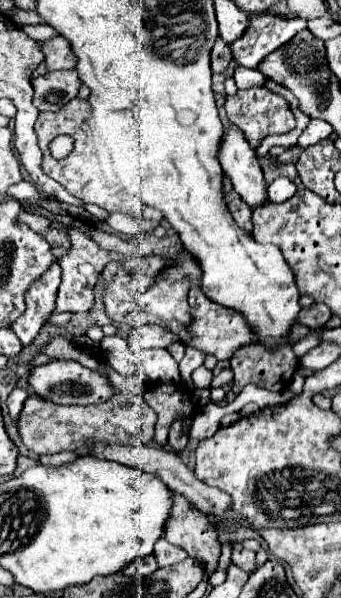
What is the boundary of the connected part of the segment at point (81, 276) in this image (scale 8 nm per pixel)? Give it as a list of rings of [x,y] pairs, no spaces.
[[[71,228],[69,230],[69,238],[71,238],[71,250],[59,260],[59,266],[63,270],[63,278],[61,278],[61,286],[59,286],[59,292],[57,292],[57,304],[55,304],[55,310],[53,314],[59,314],[59,312],[85,312],[93,306],[93,286],[97,282],[97,276],[101,274],[101,270],[105,268],[107,262],[111,260],[121,260],[123,256],[117,254],[117,252],[109,252],[109,250],[103,250],[99,248],[87,234]]]

